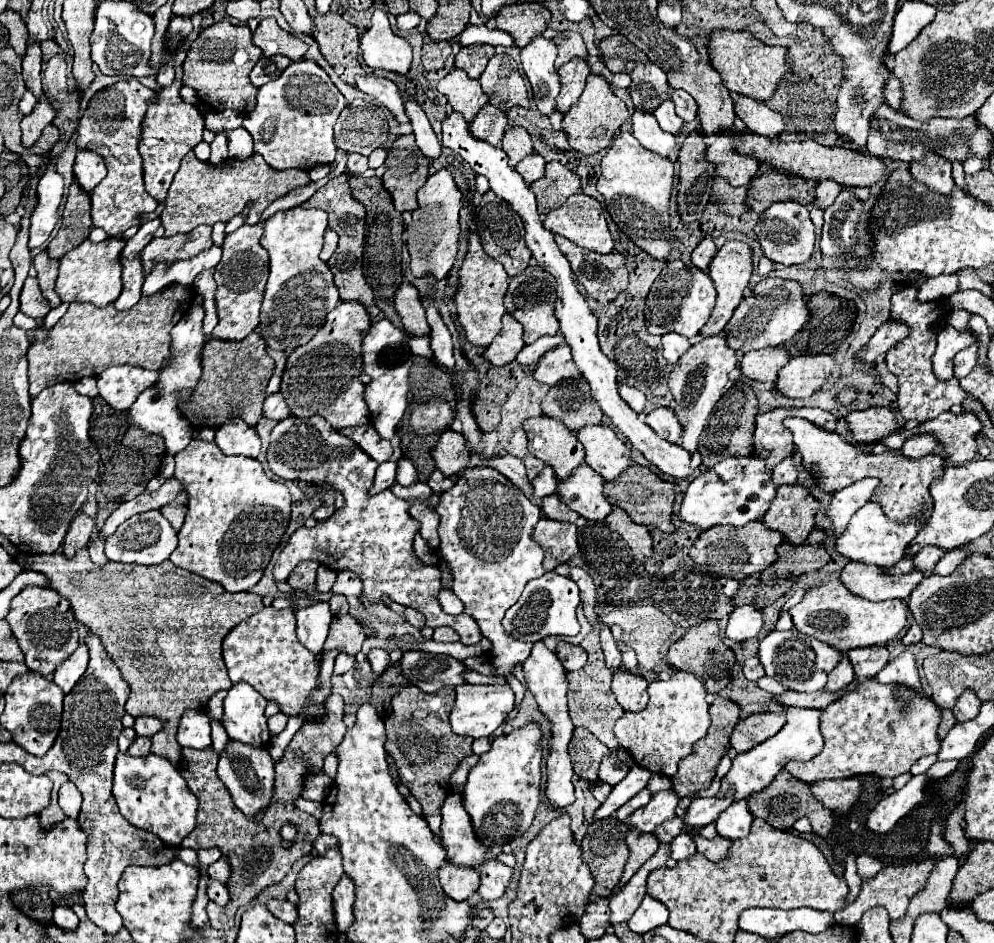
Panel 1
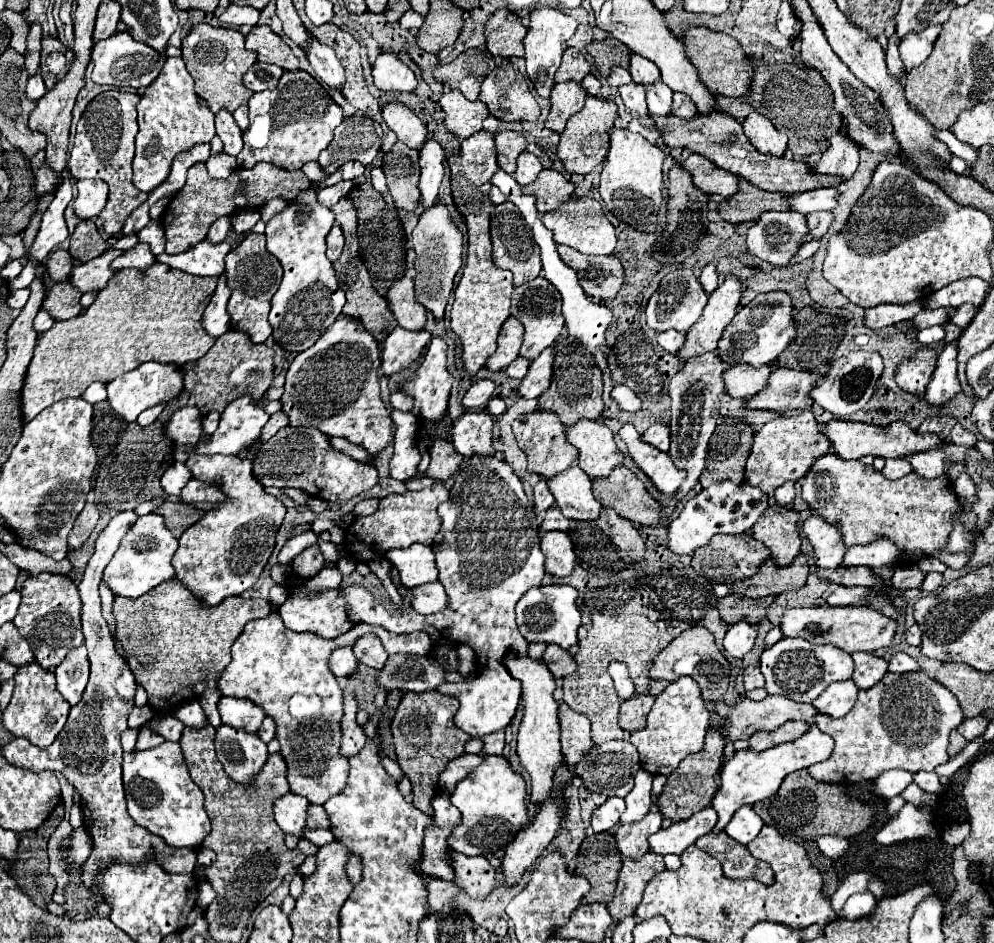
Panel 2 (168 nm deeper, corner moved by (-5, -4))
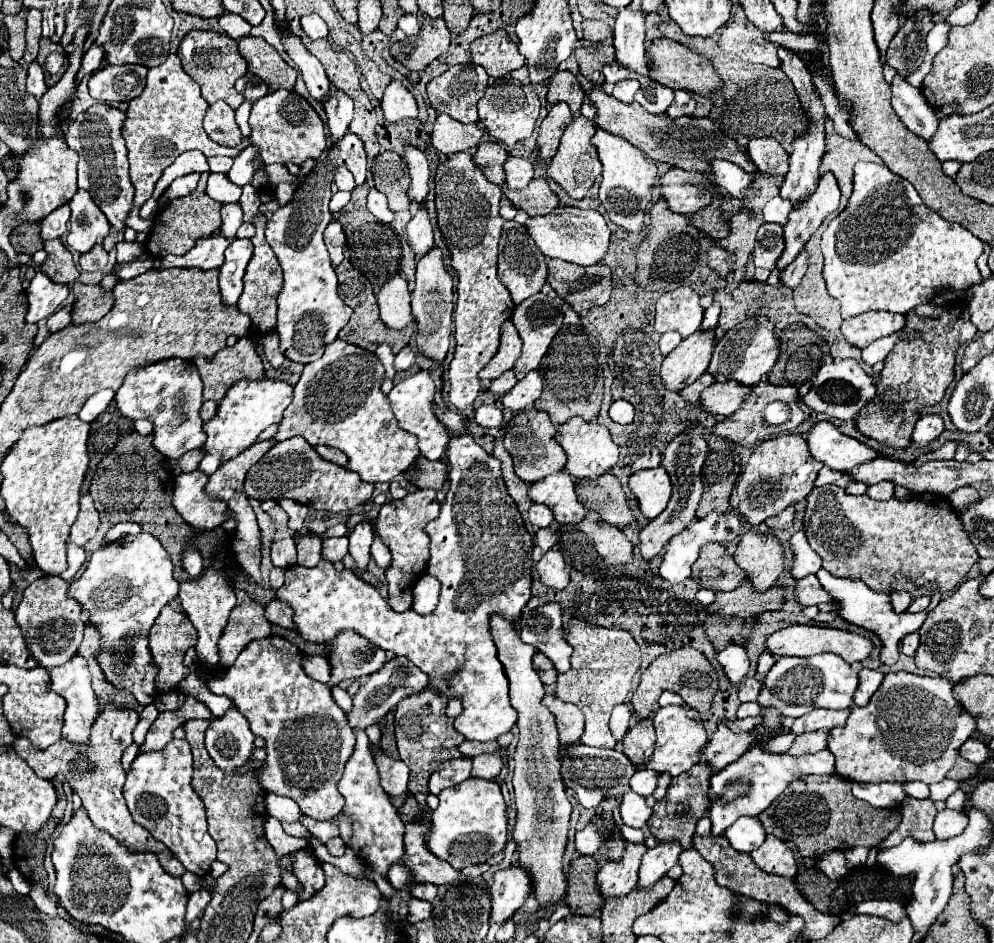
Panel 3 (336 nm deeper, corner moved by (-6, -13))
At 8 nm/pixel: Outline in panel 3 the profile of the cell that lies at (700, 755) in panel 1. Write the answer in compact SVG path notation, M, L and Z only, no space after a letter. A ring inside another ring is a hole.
M706 763L694 765L684 775L678 775L672 779L666 797L662 801L656 801L652 807L652 817L648 819L648 829L656 841L678 841L682 849L692 849L692 835L696 829L696 821L706 815L710 807L710 767Z

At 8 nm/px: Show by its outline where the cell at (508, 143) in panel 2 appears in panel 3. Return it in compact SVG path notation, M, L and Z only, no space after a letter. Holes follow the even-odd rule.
M490 141L490 143L480 143L476 147L476 153L472 155L474 163L480 165L480 169L484 171L484 177L490 181L490 183L496 183L496 185L502 185L504 183L504 159L508 159L508 151Z

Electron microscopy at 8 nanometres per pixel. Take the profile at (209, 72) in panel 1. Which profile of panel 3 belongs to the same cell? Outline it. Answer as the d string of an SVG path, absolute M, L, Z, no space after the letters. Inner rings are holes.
M190 31L178 47L178 57L182 61L184 71L202 87L202 97L208 103L224 99L232 109L240 107L244 97L236 93L234 83L246 73L246 61L240 57L236 41L216 31Z

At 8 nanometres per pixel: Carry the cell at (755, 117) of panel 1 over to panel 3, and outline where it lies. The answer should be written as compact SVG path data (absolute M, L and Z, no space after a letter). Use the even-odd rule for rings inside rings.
M772 137L750 139L748 153L756 169L764 175L784 175L788 171L788 153Z

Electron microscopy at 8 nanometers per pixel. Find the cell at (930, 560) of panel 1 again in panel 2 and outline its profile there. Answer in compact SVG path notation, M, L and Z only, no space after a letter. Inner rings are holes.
M909 564L909 566L901 566L901 568L897 568L893 572L891 586L899 588L899 590L917 588L917 586L921 586L923 578L925 578L925 572L917 564Z

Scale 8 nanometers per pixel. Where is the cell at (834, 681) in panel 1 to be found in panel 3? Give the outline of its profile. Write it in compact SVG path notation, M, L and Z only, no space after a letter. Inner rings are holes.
M812 709L808 715L794 719L792 723L792 733L802 735L802 733L812 733L812 731L830 731L834 727L842 727L846 723L846 717L850 711L830 711L830 709Z

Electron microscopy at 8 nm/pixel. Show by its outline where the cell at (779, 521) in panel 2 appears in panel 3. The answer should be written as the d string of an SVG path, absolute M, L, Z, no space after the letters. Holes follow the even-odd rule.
M746 531L740 537L734 559L756 591L770 589L784 569L784 555L778 539L756 531Z

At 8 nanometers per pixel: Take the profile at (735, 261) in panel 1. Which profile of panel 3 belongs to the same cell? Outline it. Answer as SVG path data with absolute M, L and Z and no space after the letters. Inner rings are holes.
M696 331L686 337L674 351L670 351L660 367L662 383L668 391L680 391L686 385L694 383L700 377L714 351L714 333L712 331Z

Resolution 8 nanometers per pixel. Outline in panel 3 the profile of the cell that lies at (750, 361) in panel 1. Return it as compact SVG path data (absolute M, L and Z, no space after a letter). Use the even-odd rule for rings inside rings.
M736 381L726 383L712 383L706 387L700 395L700 407L702 411L714 415L714 417L728 417L732 415L748 395L750 387L744 387Z

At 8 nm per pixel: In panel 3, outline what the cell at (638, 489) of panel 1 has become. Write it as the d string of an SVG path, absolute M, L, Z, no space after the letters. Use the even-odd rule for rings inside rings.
M604 473L598 479L576 479L576 495L580 503L596 511L604 523L624 527L634 521L622 485L612 473Z

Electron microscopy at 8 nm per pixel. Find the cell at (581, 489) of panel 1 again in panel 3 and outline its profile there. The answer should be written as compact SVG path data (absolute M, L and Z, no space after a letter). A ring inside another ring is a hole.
M552 473L530 485L528 497L532 503L542 503L552 509L552 515L558 523L580 523L586 515L584 505L576 499L574 479L564 473Z

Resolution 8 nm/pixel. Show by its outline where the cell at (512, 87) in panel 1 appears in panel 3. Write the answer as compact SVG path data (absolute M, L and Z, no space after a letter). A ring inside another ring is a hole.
M510 75L492 81L492 85L486 89L484 97L478 101L478 115L480 115L484 129L488 131L490 137L494 137L496 141L500 141L508 147L512 147L514 143L528 139L532 135L538 113L540 113L538 95L530 87L512 79Z

